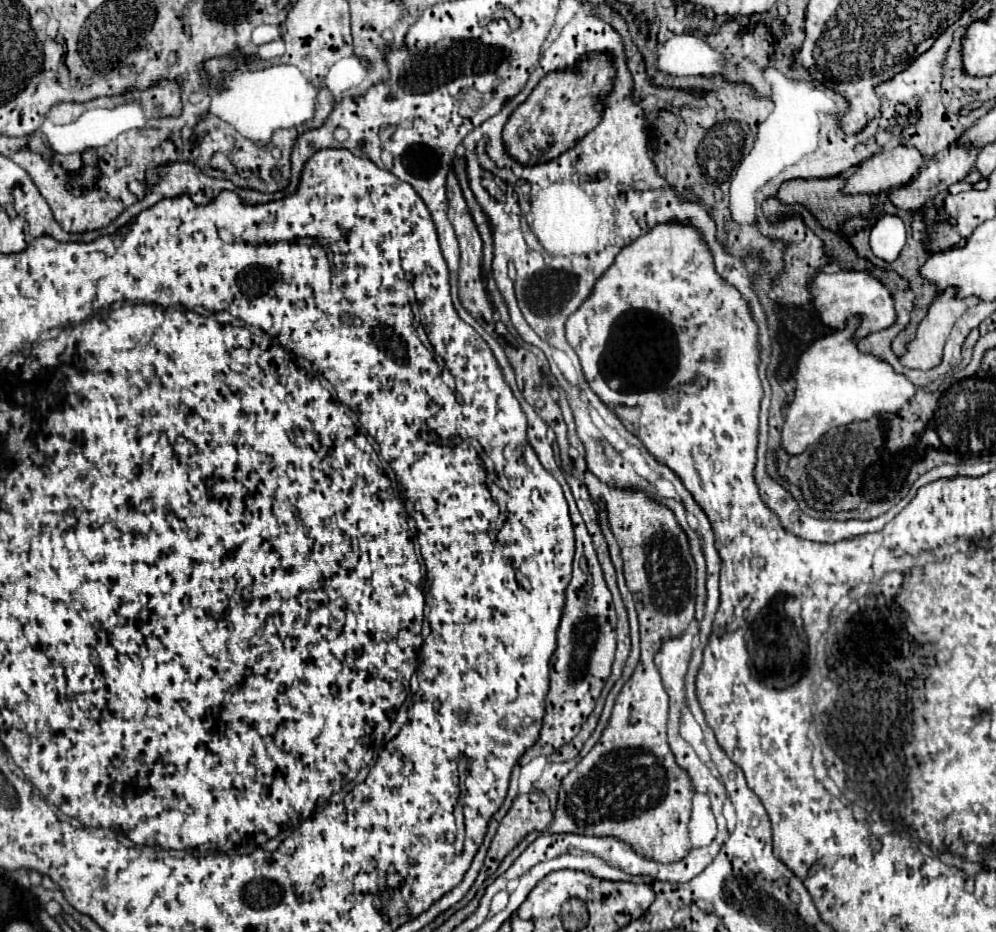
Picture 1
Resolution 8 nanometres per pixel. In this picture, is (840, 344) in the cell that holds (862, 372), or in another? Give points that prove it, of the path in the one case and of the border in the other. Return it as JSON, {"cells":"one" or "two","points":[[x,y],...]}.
{"cells":"one","points":[[852,359]]}

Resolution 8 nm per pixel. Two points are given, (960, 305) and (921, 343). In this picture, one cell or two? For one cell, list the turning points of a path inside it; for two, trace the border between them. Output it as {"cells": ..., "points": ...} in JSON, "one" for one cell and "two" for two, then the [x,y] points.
{"cells":"one","points":[[934,317]]}

